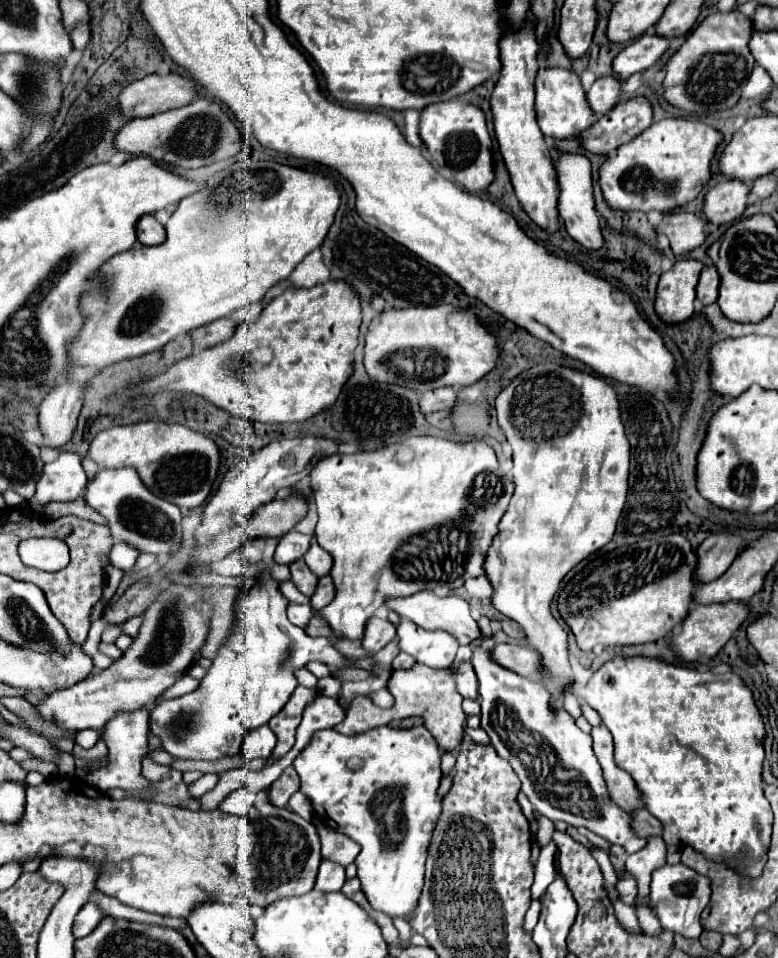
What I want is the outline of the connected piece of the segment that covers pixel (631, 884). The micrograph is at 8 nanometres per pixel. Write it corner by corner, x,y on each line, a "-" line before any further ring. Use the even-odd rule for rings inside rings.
626,872
626,878
620,880
620,882
616,884
616,888
618,888
618,892
620,892
620,900
622,900
624,904
628,904
628,906
634,904
638,890
636,890
636,882
630,878
628,872

